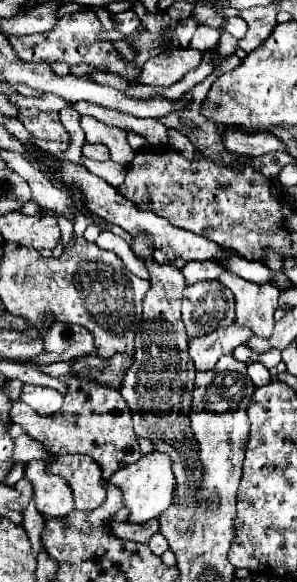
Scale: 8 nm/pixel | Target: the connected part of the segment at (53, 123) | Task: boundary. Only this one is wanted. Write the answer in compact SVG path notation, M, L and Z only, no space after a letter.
M18 108L18 120L40 140L70 140L58 112L40 112L36 108Z

